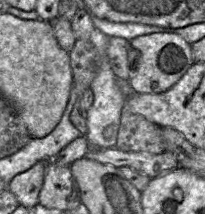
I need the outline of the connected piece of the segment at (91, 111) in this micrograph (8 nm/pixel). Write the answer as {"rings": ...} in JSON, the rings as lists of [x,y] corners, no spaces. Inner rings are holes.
{"rings":[[[95,27],[89,39],[95,46],[98,54],[100,55],[98,73],[90,85],[90,89],[93,91],[94,94],[94,101],[91,107],[87,110],[87,132],[86,135],[84,135],[87,138],[90,146],[93,148],[110,148],[116,146],[121,119],[121,111],[127,98],[123,95],[117,85],[117,77],[115,76],[110,66],[109,59],[106,55],[106,50],[110,37],[112,36],[107,36]],[[107,126],[112,127],[112,135],[108,139],[104,138],[103,135],[103,130]]]}

